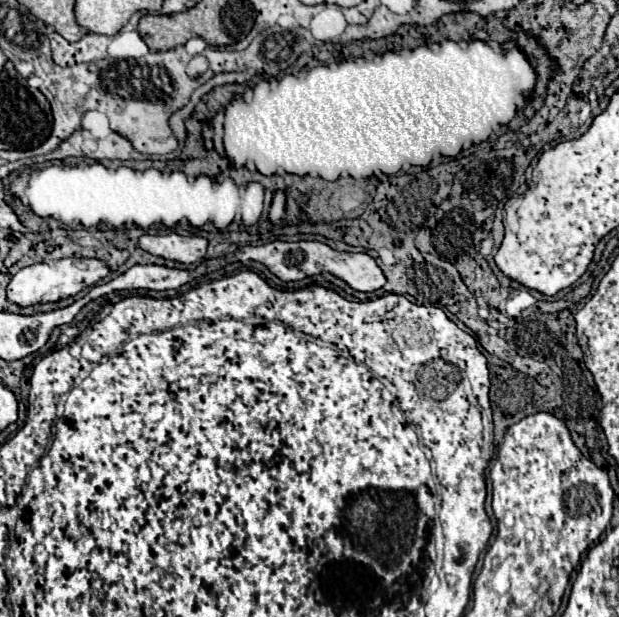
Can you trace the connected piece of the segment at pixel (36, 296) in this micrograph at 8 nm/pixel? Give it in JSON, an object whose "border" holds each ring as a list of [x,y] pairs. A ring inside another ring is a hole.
{"border":[[[61,259],[53,263],[39,263],[39,265],[29,265],[21,269],[7,285],[7,299],[19,307],[29,307],[37,303],[57,303],[61,299],[73,297],[101,279],[105,279],[109,273],[109,267],[99,261],[99,259]]]}

